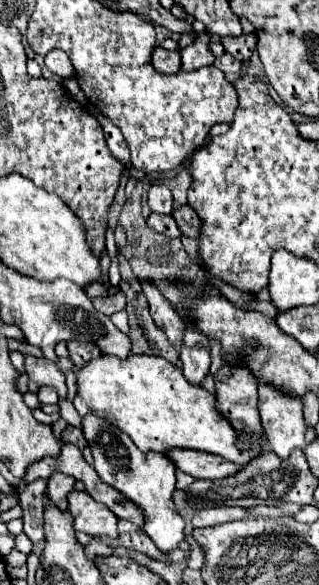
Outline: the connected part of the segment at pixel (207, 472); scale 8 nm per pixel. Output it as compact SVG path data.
M166 451L166 455L176 469L192 475L194 479L224 479L240 469L240 465L204 451Z

